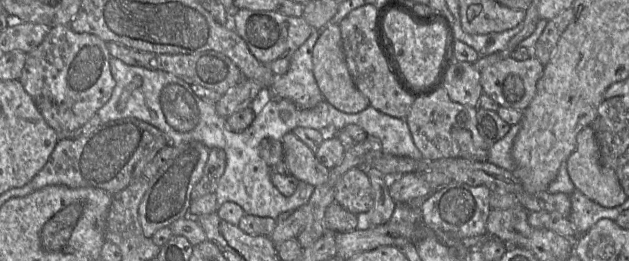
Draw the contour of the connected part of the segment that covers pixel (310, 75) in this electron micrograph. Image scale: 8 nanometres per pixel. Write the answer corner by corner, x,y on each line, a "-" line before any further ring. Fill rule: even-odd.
326,26
313,30
292,55
288,71
276,76
269,88
263,88
259,92
252,104
258,107
255,119
242,132
231,130
226,119
218,115
215,103
197,96
182,79
166,71
128,65
115,57
110,58
109,64
116,85
110,99
97,114
103,124
122,118
136,118
147,122
164,133
168,144
198,141
208,149
222,149
226,154
226,166
214,192
217,209
225,202
234,202
245,214
273,219
277,219
283,212
294,211
306,205
315,186
299,182
291,196
282,195
271,181
272,168
263,161
259,153
259,145
264,138
282,140
286,133
292,132
295,128
313,128
327,134
336,134
345,143
347,150
347,138
351,137
343,129
348,124
355,124
364,129
368,136
381,141
383,154
423,159
413,142
406,119
389,116
371,105
355,114
344,113
324,99
314,77
312,53
318,37
325,28
-
135,76
142,78
142,85
130,93
125,108
119,111
117,103
121,94
-
285,110
290,112
287,121
280,118
280,112

